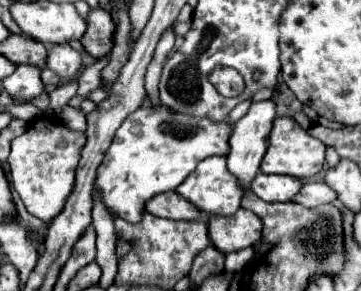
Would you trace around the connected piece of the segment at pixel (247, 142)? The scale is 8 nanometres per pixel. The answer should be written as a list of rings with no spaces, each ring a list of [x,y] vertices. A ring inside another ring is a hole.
[[[263,100],[263,102],[255,102],[251,104],[249,112],[235,122],[233,134],[229,138],[229,156],[227,156],[227,168],[235,174],[235,178],[239,180],[239,184],[243,188],[249,188],[251,180],[257,176],[259,172],[259,164],[267,152],[267,144],[269,144],[269,130],[271,124],[275,120],[275,104],[271,100]]]

